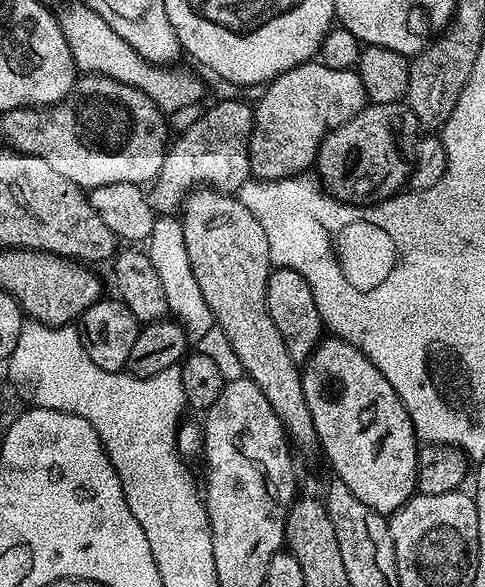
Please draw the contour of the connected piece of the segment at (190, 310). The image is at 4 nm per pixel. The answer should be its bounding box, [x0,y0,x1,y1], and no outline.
[146,215,215,340]

